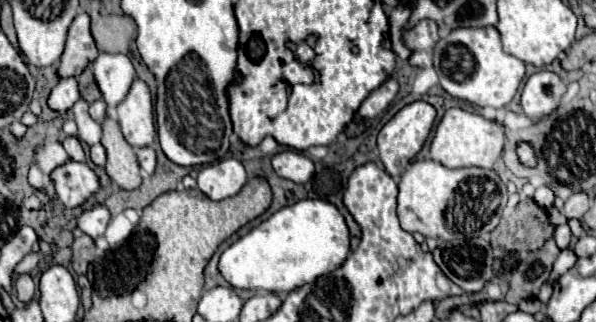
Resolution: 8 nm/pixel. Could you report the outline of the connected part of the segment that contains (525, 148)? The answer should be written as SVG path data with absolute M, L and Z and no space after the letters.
M521 141L517 145L517 157L519 157L519 163L523 167L535 167L537 165L537 155L535 155L535 147L527 141Z

